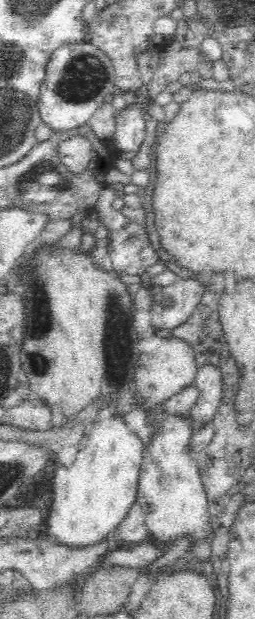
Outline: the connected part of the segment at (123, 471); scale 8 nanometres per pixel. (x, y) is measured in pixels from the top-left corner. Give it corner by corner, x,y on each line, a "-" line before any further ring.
113,411
102,413
86,431
86,437
88,437
86,447
78,451
76,459
70,467
53,463
49,471
50,476
53,476
52,481
54,481
54,499
48,509
48,519
46,519
45,525
47,533
49,537
57,537
60,543
76,547
102,541
128,515
133,503
137,501
138,475
145,447
137,433
130,432
126,426
124,415
117,415

